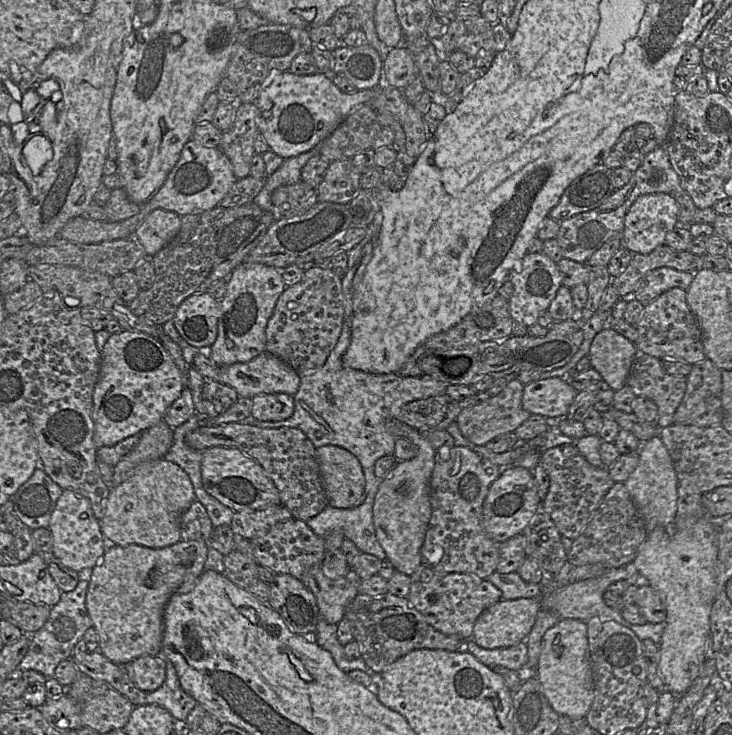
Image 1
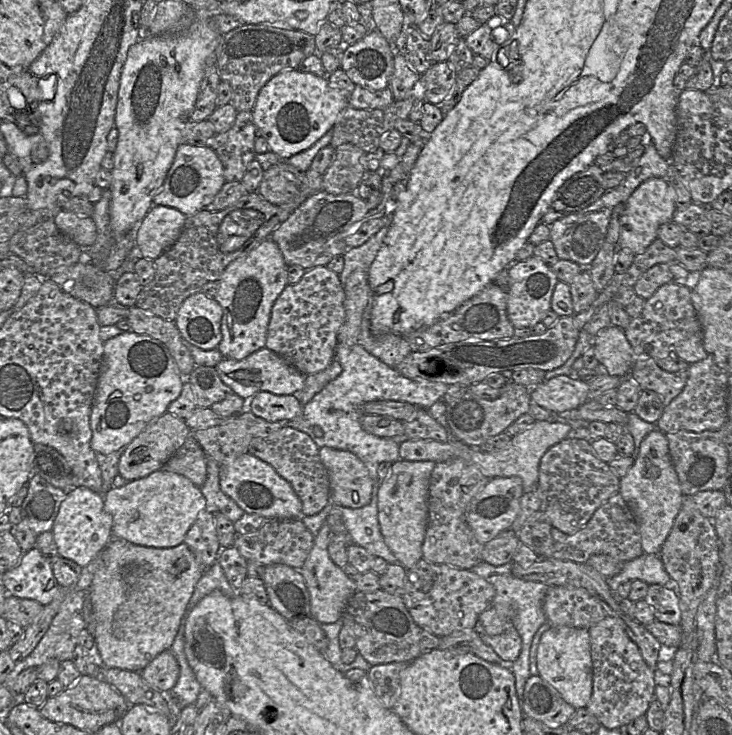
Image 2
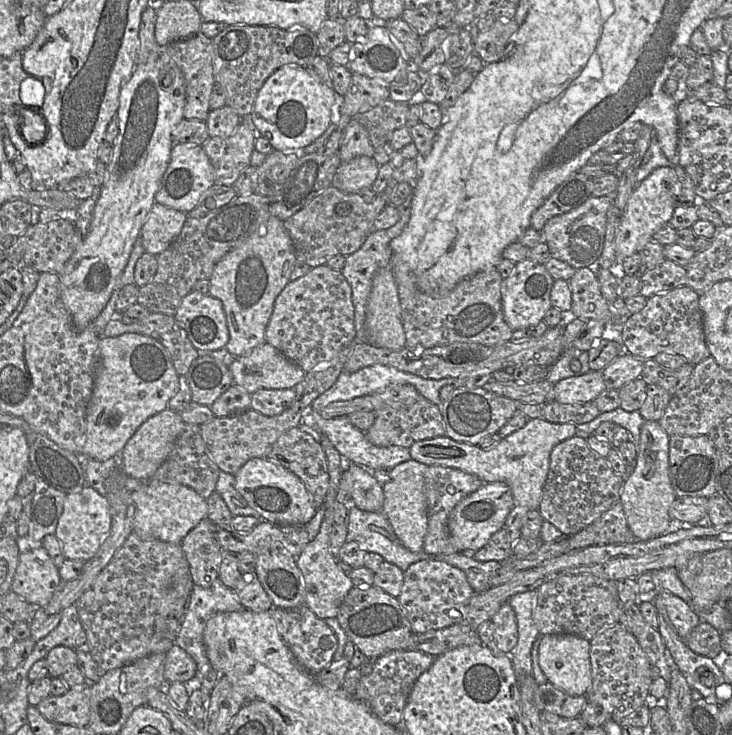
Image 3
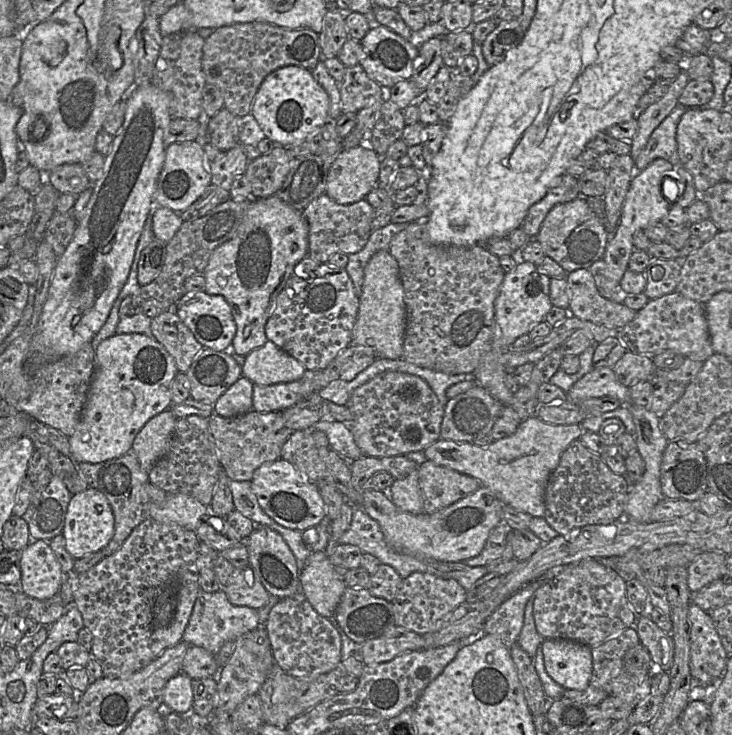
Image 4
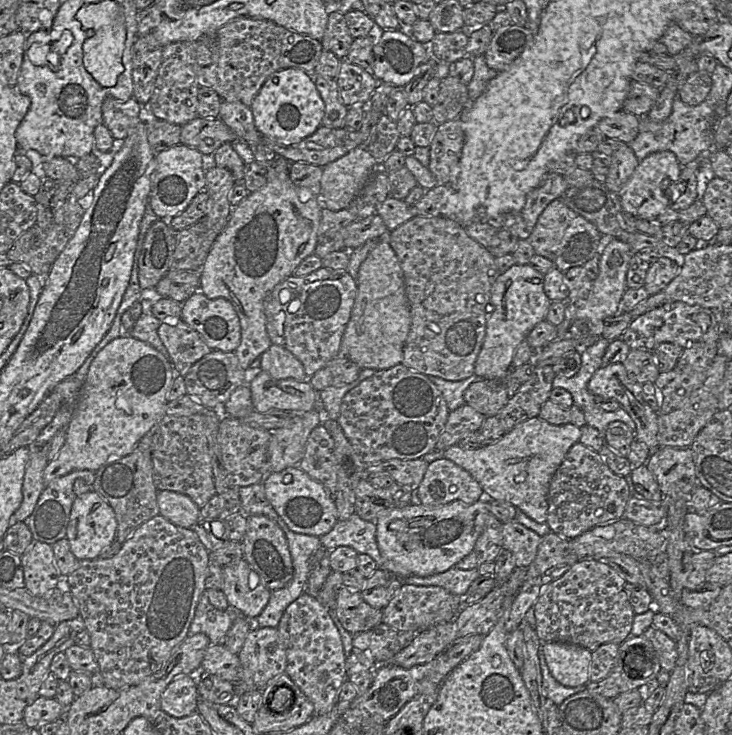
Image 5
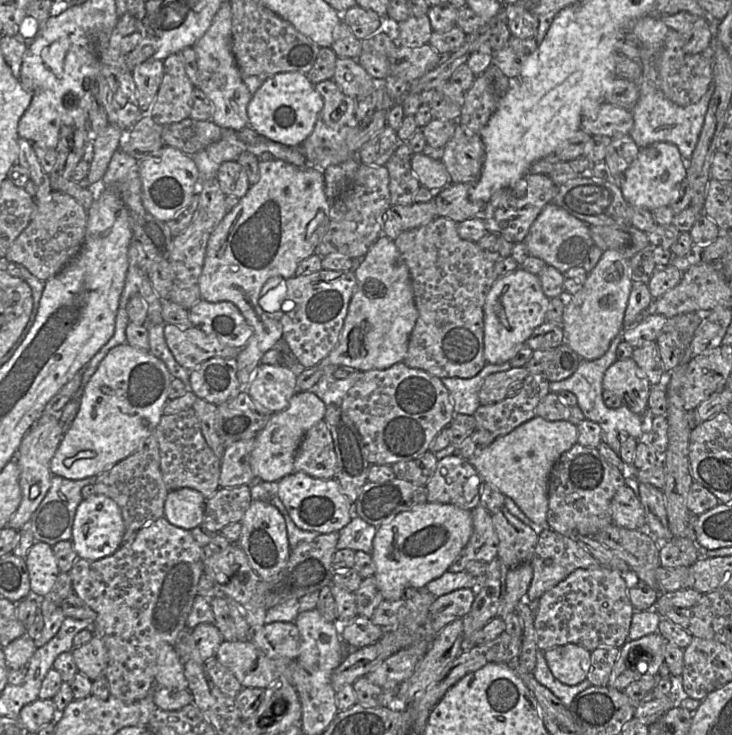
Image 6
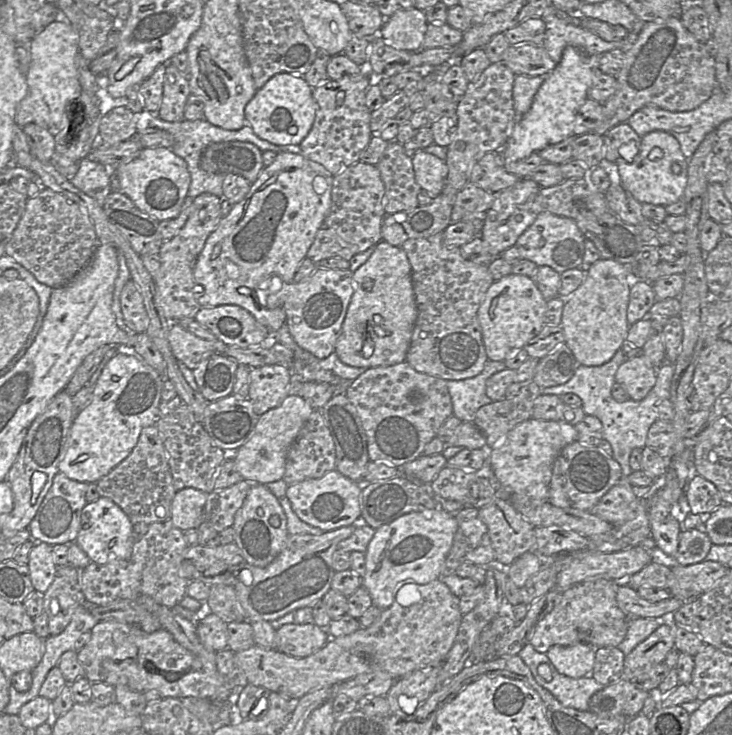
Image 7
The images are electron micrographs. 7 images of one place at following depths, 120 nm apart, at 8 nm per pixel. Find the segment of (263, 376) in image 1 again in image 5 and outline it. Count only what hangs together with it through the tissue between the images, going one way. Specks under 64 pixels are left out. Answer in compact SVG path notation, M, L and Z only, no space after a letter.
M272 344L260 357L259 370L267 372L274 379L307 380L301 361L284 347Z

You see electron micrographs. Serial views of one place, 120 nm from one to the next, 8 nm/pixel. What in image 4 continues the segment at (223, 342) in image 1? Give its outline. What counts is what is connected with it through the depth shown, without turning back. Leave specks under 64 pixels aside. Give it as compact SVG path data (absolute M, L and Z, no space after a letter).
M275 195L254 200L234 236L219 245L209 259L204 271L204 291L222 295L229 303L237 326L231 348L241 356L247 356L268 341L265 326L275 309L277 297L292 276L295 265L307 256L309 226L302 211L292 208Z

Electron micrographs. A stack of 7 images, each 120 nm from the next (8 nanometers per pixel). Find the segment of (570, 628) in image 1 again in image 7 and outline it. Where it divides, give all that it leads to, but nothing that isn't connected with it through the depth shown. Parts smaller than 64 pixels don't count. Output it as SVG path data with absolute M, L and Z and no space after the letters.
M577 642L568 646L554 645L546 655L558 673L579 679L592 674L595 651L591 645Z

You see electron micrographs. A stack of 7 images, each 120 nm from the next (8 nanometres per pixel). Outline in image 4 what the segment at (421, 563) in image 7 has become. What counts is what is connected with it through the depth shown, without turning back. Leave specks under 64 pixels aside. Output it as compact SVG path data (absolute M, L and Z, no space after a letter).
M480 486L474 493L445 507L435 513L411 514L399 509L391 500L388 492L363 489L362 509L376 520L385 536L387 543L396 551L403 553L422 554L444 562L463 562L479 555L492 530L502 520L504 505L487 487Z

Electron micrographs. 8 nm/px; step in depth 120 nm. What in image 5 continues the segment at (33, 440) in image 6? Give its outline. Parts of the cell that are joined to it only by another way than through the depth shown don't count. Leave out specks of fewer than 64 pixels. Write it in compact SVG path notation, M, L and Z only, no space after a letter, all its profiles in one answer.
M36 445L27 447L30 449L30 459L24 474L22 486L23 500L20 507L11 516L9 526L18 521L25 522L27 520L46 487L43 480L43 474L49 461L43 453L42 447Z

